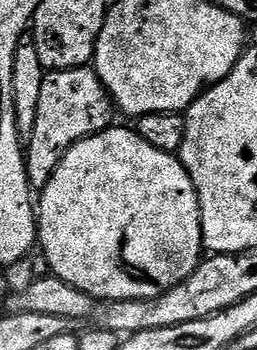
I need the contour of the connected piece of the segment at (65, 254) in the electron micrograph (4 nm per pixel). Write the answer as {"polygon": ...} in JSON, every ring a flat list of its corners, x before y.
{"polygon":[[113,124,108,129,70,147,64,153,62,164,58,164,54,176,50,176,43,190,39,191,38,246,39,249,44,249,41,250,42,256,47,260,48,269,55,277,86,292,94,300,117,302,118,300,142,300,162,296,170,288,182,284,182,280,186,280,186,276,190,276,194,268,198,268,198,264,202,261,204,237,200,223,200,205,192,177,186,172,186,168,180,163,177,155,158,152,158,148,154,148,154,144,146,144,146,140,142,140,142,136,136,133,135,129,123,130,119,124]]}

